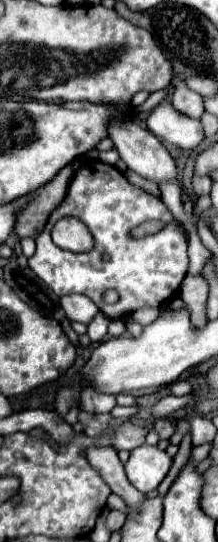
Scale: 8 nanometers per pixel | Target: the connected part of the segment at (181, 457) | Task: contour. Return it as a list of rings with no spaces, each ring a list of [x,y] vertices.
[[[189,431],[182,439],[179,450],[176,454],[176,456],[173,458],[172,465],[166,475],[166,477],[163,479],[163,481],[158,486],[158,494],[159,496],[163,497],[168,491],[167,486],[171,486],[173,483],[173,480],[177,478],[177,475],[183,468],[183,465],[187,462],[187,459],[189,455],[191,454],[191,431]]]

